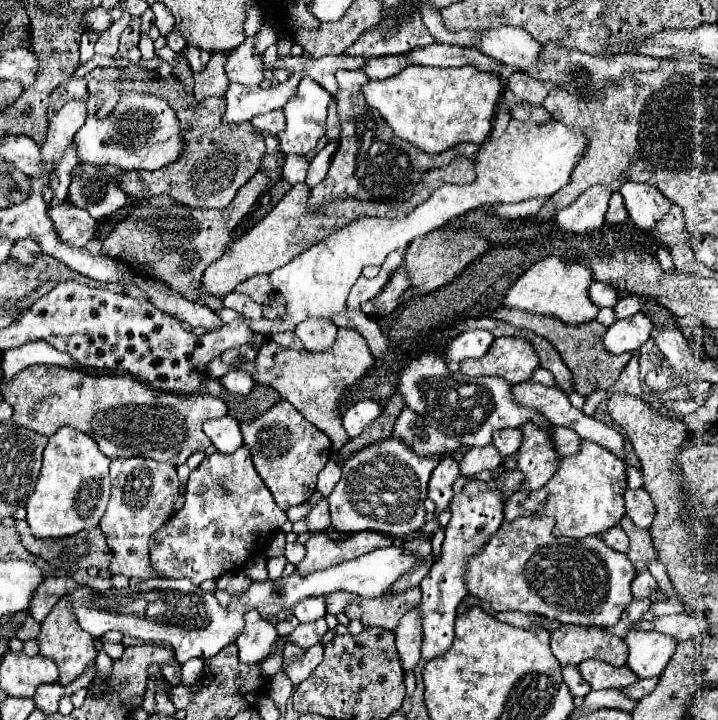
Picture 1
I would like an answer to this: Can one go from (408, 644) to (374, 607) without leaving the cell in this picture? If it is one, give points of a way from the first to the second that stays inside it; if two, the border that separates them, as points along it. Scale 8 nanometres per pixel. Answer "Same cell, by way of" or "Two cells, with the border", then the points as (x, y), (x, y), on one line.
Two cells, with the border (394, 631), (398, 628), (400, 619), (402, 619), (402, 617), (407, 612), (410, 612), (413, 608), (418, 607)

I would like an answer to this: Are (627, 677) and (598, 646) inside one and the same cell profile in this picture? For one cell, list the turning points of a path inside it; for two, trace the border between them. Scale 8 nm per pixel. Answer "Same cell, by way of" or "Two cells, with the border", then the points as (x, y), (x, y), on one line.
Two cells, with the border (577, 666), (581, 662), (590, 659), (605, 661), (615, 668), (622, 668), (627, 665)

